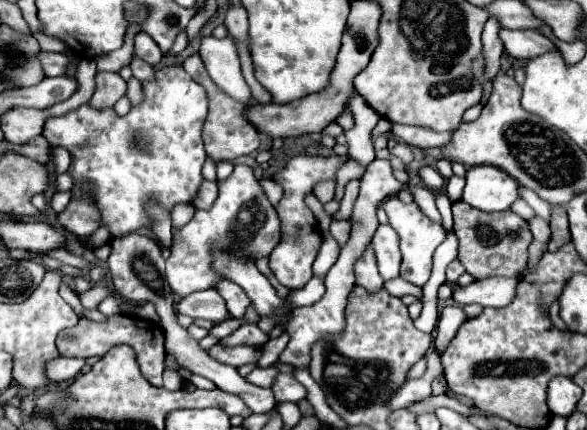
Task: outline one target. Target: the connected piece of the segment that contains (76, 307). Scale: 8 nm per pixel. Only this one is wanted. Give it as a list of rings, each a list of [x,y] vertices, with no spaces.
[[[63,284],[63,286],[60,287],[59,293],[63,297],[63,299],[72,307],[77,316],[79,318],[82,318],[83,307],[78,298],[78,294],[76,293],[75,295],[75,292],[66,284]]]

